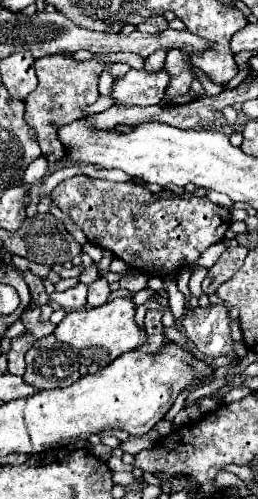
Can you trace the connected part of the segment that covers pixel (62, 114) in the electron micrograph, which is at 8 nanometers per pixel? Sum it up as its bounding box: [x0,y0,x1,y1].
[24,53,106,163]

